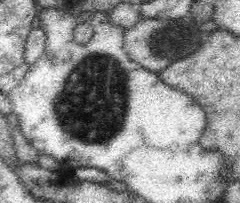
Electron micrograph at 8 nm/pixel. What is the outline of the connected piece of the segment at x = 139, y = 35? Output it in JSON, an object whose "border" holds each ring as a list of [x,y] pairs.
{"border":[[[189,16],[180,19],[140,20],[135,26],[126,29],[124,49],[134,62],[152,73],[157,73],[167,68],[172,62],[188,57],[199,48],[206,39],[199,25]]]}

